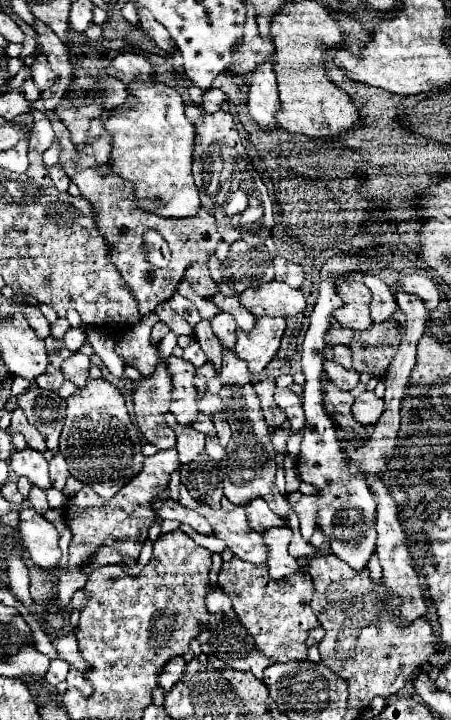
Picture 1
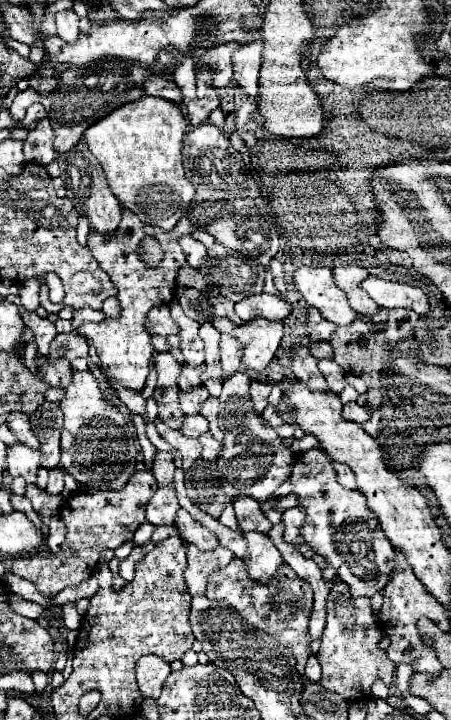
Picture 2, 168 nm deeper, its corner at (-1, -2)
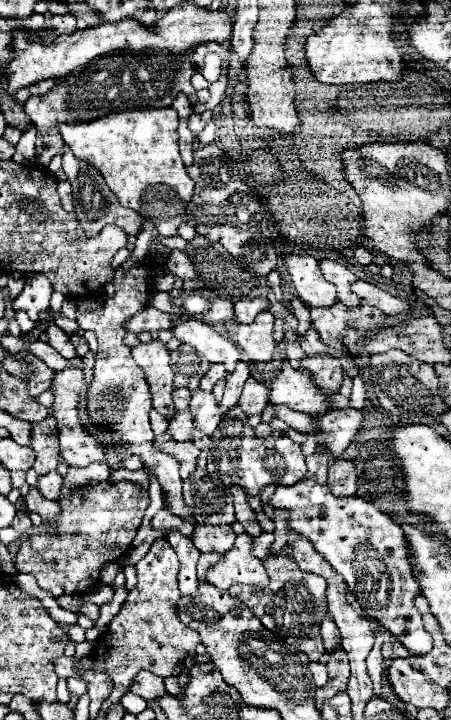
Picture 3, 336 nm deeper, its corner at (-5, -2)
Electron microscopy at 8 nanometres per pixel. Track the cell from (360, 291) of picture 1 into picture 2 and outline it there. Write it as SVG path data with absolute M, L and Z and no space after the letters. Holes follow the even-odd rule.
M302 266L294 274L294 284L302 292L304 300L318 308L324 318L336 326L350 326L358 314L348 306L344 290L340 290L332 278L330 268L310 268Z

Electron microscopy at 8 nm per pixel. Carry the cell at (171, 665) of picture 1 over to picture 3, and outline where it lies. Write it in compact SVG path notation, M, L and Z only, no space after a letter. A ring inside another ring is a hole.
M140 670L140 674L136 674L136 678L132 680L132 686L130 686L130 692L144 698L146 702L150 700L156 700L160 696L166 694L164 690L164 678L148 672L148 670Z

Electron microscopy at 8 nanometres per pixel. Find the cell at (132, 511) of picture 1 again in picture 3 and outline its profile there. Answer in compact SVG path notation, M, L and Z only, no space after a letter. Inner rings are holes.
M102 480L76 486L68 496L60 494L58 504L60 516L44 528L32 528L14 560L18 572L36 576L38 586L56 598L86 592L98 582L106 562L129 550L150 500L148 492L132 482Z

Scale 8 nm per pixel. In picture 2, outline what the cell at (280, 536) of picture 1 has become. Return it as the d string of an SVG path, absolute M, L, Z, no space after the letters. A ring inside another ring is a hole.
M246 532L244 538L248 540L248 558L244 562L248 566L250 578L266 584L278 572L278 568L284 564L284 558L268 534ZM252 536L258 536L258 538L252 542Z

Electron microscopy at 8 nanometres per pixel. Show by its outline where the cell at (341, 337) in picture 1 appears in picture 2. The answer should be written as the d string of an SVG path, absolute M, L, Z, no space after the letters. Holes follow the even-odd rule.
M308 308L308 336L312 342L318 340L330 340L336 332L336 326L322 318L322 314L316 308Z

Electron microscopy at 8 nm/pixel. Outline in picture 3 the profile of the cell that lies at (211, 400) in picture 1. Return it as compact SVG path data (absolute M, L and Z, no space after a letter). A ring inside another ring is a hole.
M176 388L176 390L172 392L172 400L174 400L174 408L176 408L176 410L188 410L190 390L188 390L188 388Z

